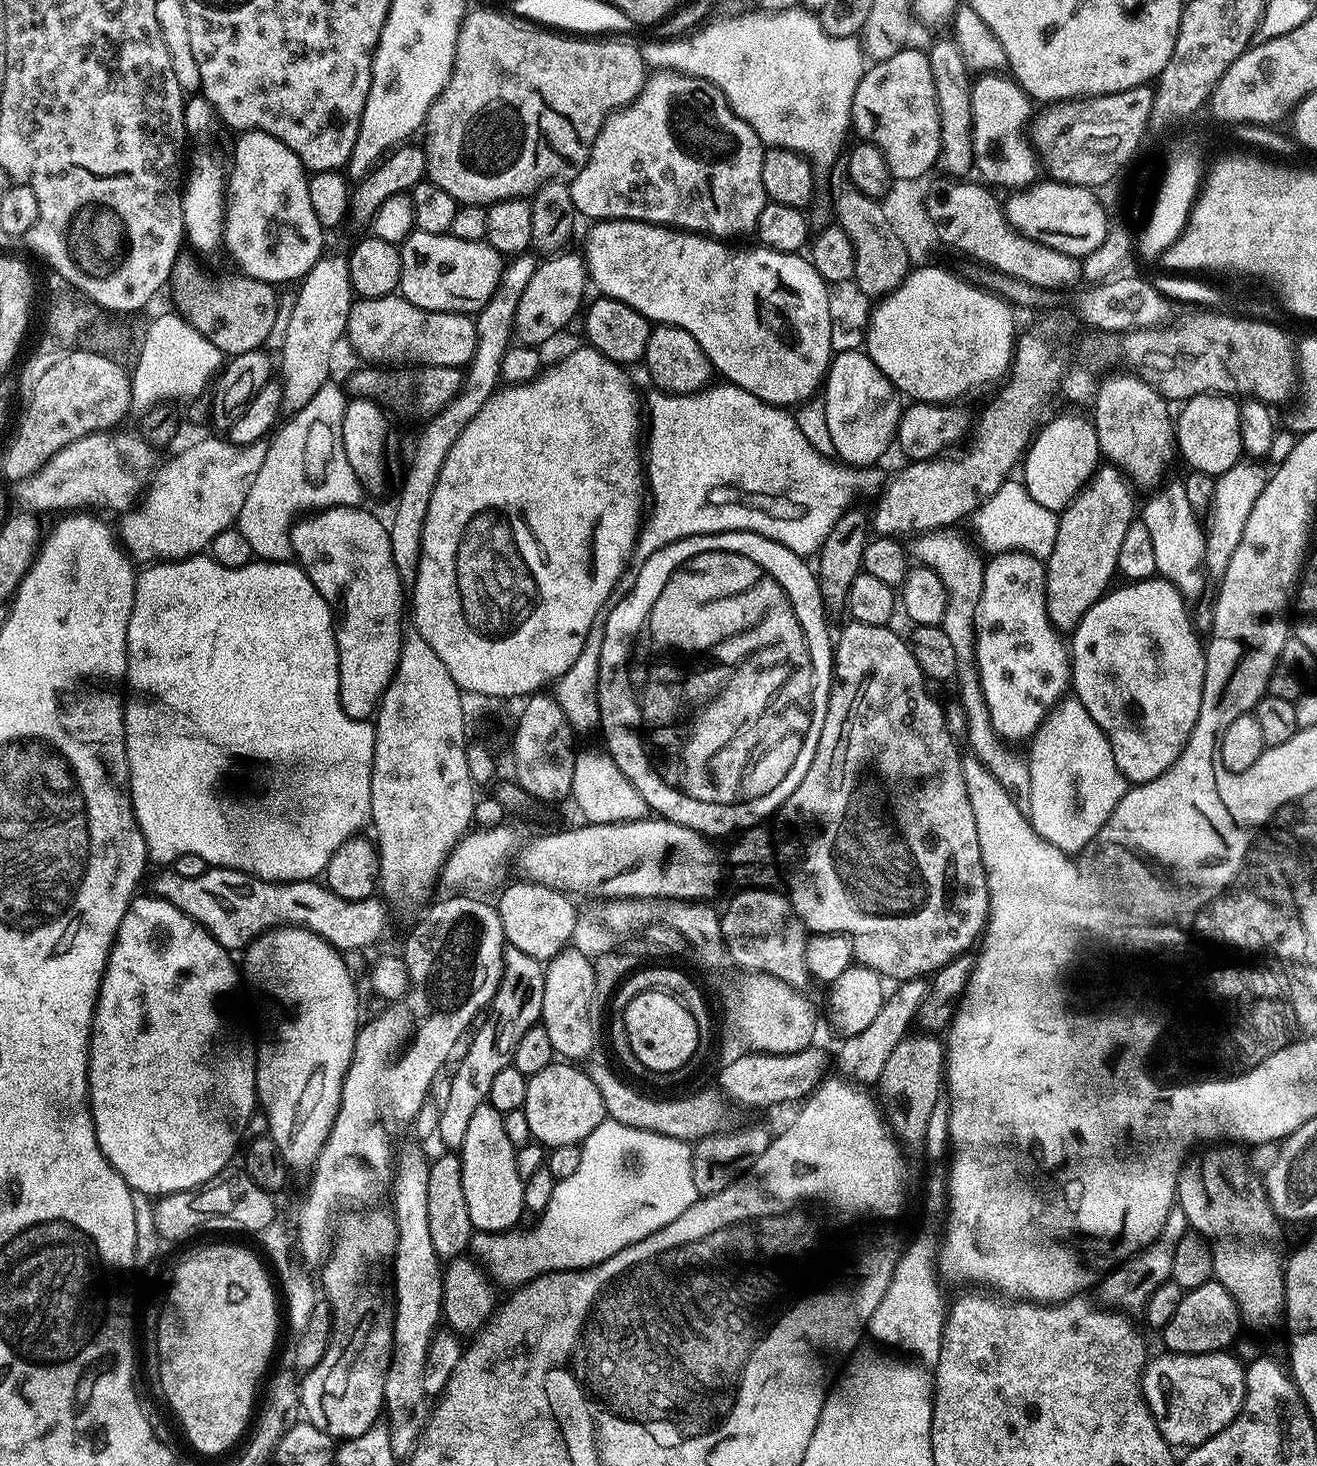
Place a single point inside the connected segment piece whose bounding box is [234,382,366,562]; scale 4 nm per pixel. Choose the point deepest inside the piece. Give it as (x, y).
(306, 470)

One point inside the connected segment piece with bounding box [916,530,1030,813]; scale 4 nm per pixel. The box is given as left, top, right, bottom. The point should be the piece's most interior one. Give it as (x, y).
(944, 551)

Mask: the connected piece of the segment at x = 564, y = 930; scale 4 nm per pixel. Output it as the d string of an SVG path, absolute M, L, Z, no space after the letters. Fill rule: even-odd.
M521 879L520 884L512 884L500 896L498 911L505 941L511 947L530 954L530 958L541 962L553 960L560 951L572 944L578 912L569 897L550 886L532 884Z

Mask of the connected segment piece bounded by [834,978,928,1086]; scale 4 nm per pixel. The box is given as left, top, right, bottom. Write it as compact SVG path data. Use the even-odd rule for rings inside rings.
M920 978L905 980L897 983L893 988L896 989L893 992L891 989L887 993L881 1010L875 1015L874 1022L870 1023L870 1026L862 1030L860 1034L843 1037L839 1041L840 1049L834 1052L834 1068L840 1071L837 1073L857 1086L879 1085L882 1069L886 1066L886 1058L890 1058L894 1046L898 1046L898 1042L902 1042L904 1037L909 1035L918 1006L928 992L928 984Z

